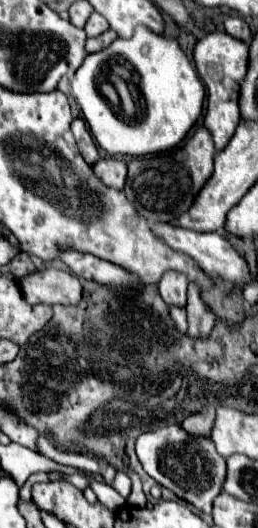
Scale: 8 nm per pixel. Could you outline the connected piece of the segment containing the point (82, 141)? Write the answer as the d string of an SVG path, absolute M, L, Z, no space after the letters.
M75 118L73 124L71 124L71 130L77 138L77 146L79 146L79 152L83 154L83 158L87 160L87 164L95 164L97 158L99 158L99 150L97 150L97 144L93 140L93 136L89 134L87 126L85 126L85 120L81 118Z

